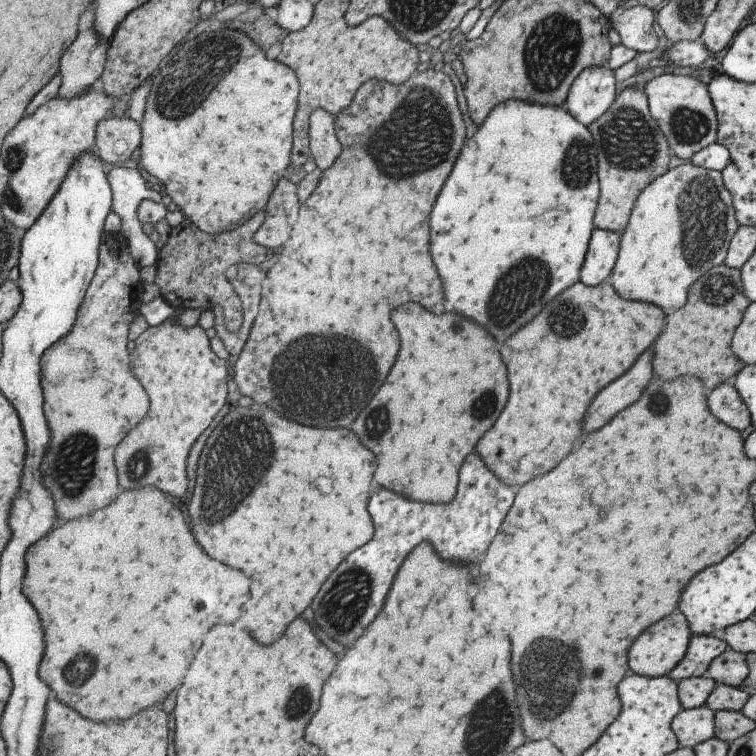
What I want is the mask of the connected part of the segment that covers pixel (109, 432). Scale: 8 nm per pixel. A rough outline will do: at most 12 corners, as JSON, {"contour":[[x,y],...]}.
{"contour":[[105,235],[77,323],[45,352],[41,472],[61,520],[107,508],[145,420],[141,268]]}

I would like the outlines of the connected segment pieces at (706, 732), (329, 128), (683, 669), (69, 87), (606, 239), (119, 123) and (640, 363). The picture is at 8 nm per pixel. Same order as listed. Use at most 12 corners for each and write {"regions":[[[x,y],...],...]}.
{"regions":[[[704,704],[681,709],[670,728],[692,749],[714,736],[714,713]],[[319,108],[311,116],[313,158],[321,170],[344,152],[335,118]],[[693,635],[668,673],[675,683],[703,677],[727,649],[720,635]],[[81,30],[61,60],[58,97],[72,100],[99,85],[110,42]],[[592,232],[581,284],[607,281],[619,255],[620,236]],[[126,115],[97,128],[97,152],[109,167],[141,146],[142,126]],[[651,350],[635,360],[621,380],[609,384],[583,424],[601,428],[633,404],[653,376]]]}

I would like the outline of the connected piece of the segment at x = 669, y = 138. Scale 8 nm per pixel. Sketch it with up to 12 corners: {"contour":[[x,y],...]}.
{"contour":[[679,74],[641,84],[671,155],[716,143],[707,88]]}

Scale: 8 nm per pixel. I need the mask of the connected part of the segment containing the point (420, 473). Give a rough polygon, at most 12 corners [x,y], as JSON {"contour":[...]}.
{"contour":[[421,304],[353,424],[379,486],[431,504],[495,426],[495,338]]}

